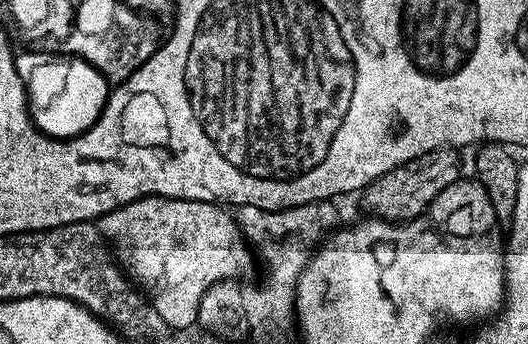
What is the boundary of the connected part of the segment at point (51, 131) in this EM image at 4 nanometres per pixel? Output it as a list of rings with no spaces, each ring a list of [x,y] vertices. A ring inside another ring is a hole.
[[[18,54],[18,74],[27,90],[28,111],[39,131],[51,138],[75,138],[94,125],[107,103],[109,84],[87,61],[49,54]]]

